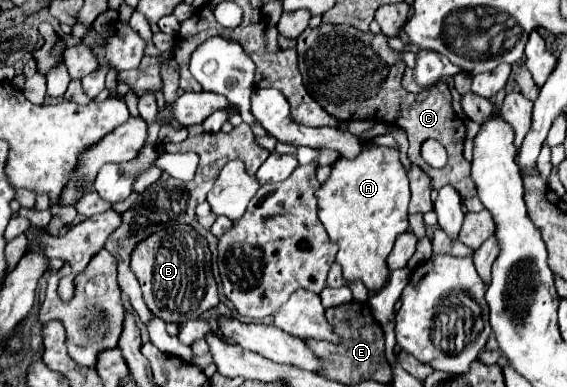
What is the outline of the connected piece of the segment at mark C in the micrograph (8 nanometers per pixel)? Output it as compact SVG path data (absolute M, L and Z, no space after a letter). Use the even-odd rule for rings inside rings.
M321 23L315 29L305 29L297 37L299 69L309 95L335 119L355 121L373 119L379 123L395 123L409 137L409 159L419 165L431 179L433 189L441 189L453 183L463 197L473 197L477 193L471 179L471 163L463 157L465 123L457 117L451 107L451 91L447 83L441 87L433 85L423 93L409 93L401 87L401 77L405 71L405 61L401 53L393 51L383 33L363 33L351 25L331 25ZM427 139L437 139L449 153L449 163L443 169L433 169L421 159L421 145Z

